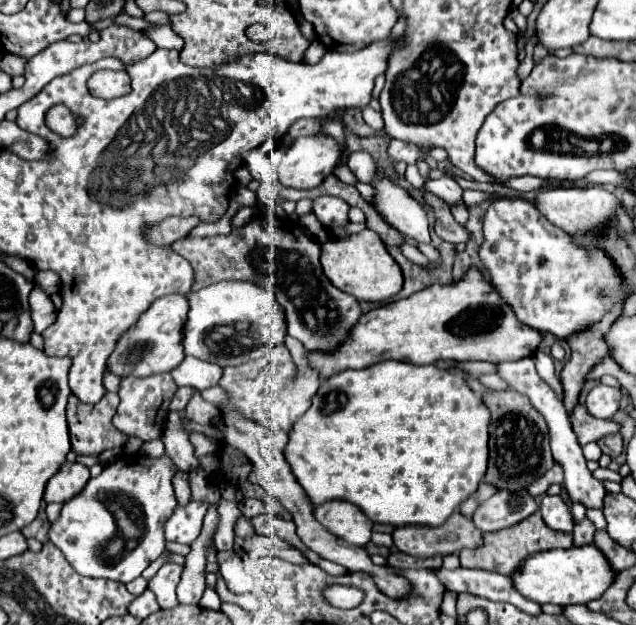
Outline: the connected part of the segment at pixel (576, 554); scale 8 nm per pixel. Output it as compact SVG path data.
M572 546L568 550L546 550L530 556L516 572L514 584L522 596L538 604L588 604L594 598L600 598L614 582L616 572L610 568L608 558L594 546Z

